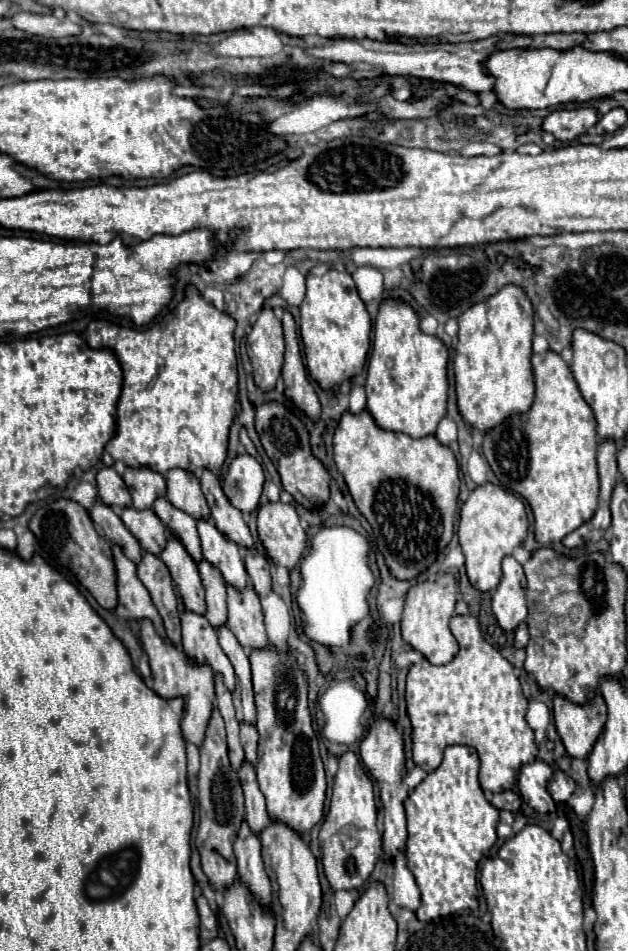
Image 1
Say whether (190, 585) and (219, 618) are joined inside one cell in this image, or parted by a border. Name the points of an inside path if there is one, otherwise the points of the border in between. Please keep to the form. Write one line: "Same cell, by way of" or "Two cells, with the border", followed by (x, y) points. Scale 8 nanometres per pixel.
Two cells, with the border (197, 564), (198, 571), (202, 580), (202, 585), (204, 586), (205, 591), (205, 614)

